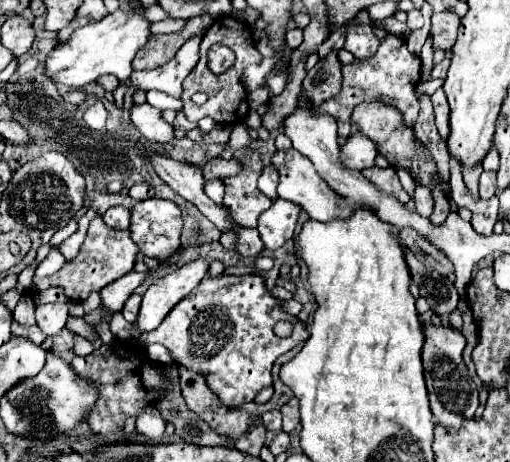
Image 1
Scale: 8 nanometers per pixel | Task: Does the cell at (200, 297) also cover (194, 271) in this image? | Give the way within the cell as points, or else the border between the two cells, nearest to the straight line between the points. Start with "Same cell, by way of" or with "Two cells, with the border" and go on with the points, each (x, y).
Two cells, with the border (166, 317), (178, 303), (181, 303), (181, 300), (185, 299), (185, 296), (188, 296), (201, 283), (204, 277), (209, 275)

